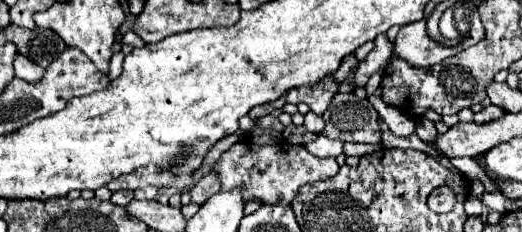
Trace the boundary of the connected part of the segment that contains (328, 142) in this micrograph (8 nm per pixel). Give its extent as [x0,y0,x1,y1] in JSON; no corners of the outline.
[307,134,343,158]

